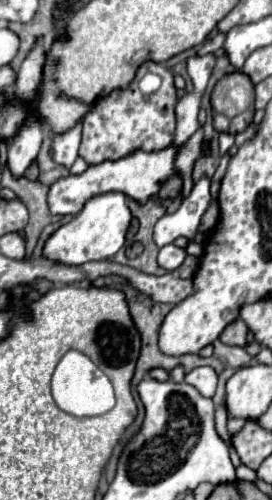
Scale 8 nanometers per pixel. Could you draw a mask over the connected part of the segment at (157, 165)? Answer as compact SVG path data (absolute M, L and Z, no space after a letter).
M168 146L164 150L158 152L132 152L126 158L120 158L116 162L100 162L94 166L88 166L88 170L80 176L66 176L56 180L50 190L48 190L48 206L52 214L78 214L84 206L86 200L90 200L92 196L98 194L106 194L106 192L124 192L126 196L138 200L140 204L150 200L158 190L160 184L166 182L174 172L174 156L176 156L178 148L176 146Z

